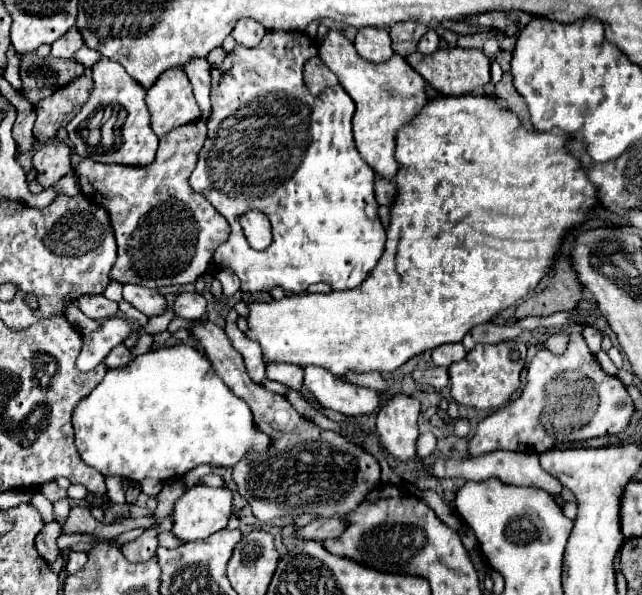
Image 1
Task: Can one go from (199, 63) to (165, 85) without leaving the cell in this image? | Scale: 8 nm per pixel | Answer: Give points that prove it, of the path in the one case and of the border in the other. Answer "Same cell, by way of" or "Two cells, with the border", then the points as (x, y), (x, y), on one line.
Two cells, with the border (183, 67), (184, 72), (188, 75), (189, 81), (192, 83), (193, 93), (196, 97), (196, 100), (198, 101), (202, 116)

